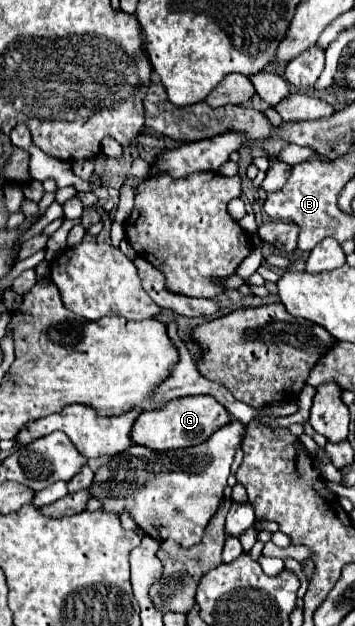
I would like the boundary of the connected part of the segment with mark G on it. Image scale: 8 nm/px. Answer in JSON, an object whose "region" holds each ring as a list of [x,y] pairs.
{"region":[[[183,396],[167,402],[167,408],[143,412],[131,430],[135,444],[147,446],[151,450],[175,450],[205,442],[213,432],[231,422],[229,412],[213,396]]]}

